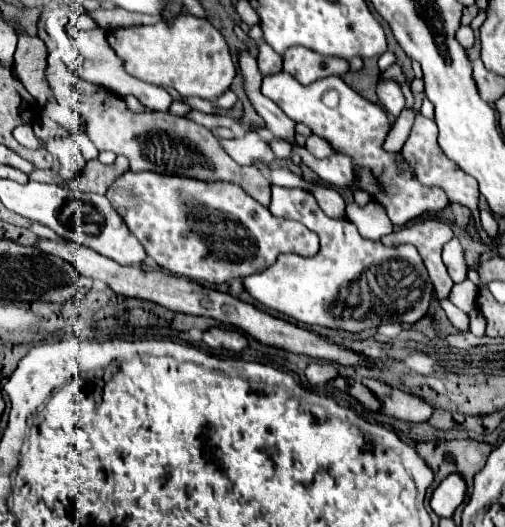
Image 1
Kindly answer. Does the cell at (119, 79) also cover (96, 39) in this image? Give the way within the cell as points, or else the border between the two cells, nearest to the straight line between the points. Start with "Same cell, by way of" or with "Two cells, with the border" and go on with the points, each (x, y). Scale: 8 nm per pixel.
Same cell, by way of (112, 59)

